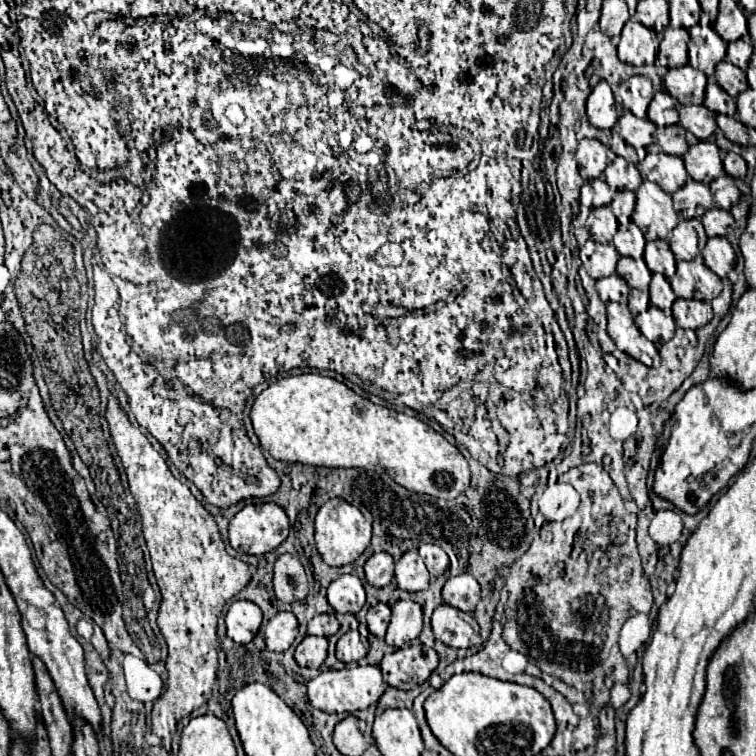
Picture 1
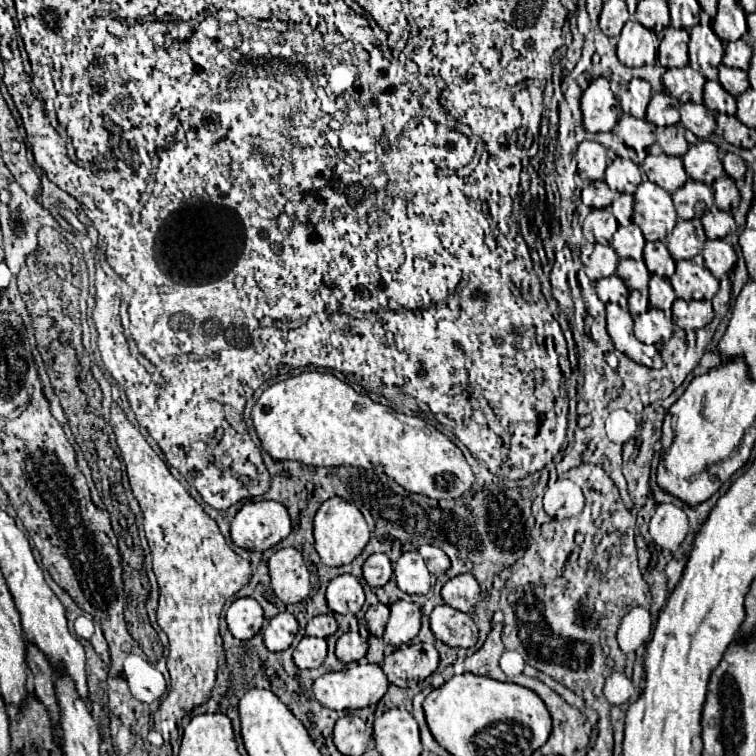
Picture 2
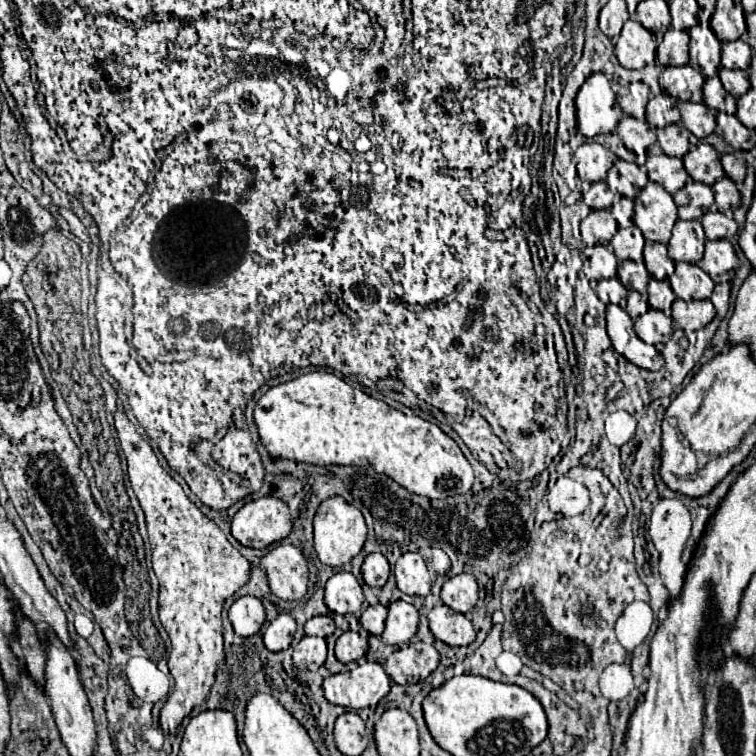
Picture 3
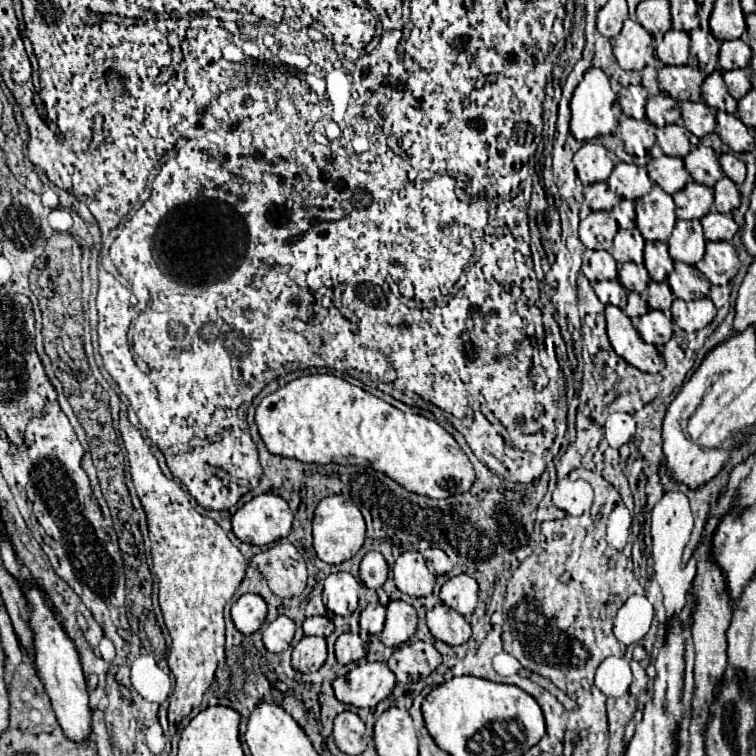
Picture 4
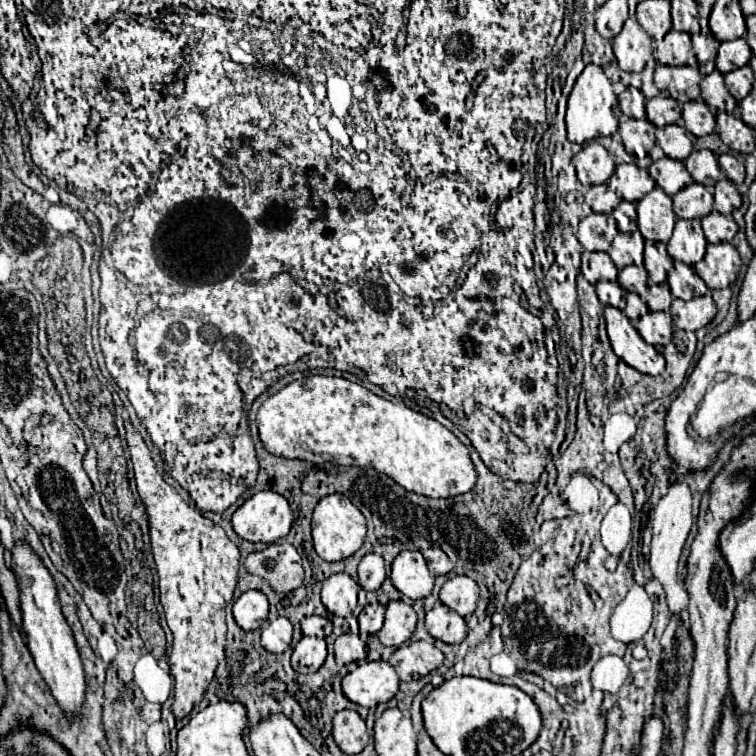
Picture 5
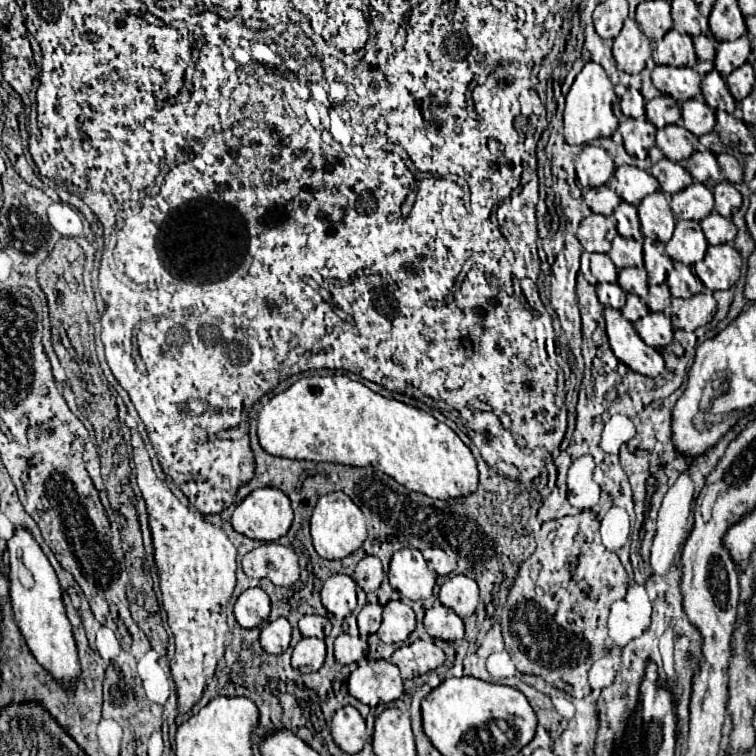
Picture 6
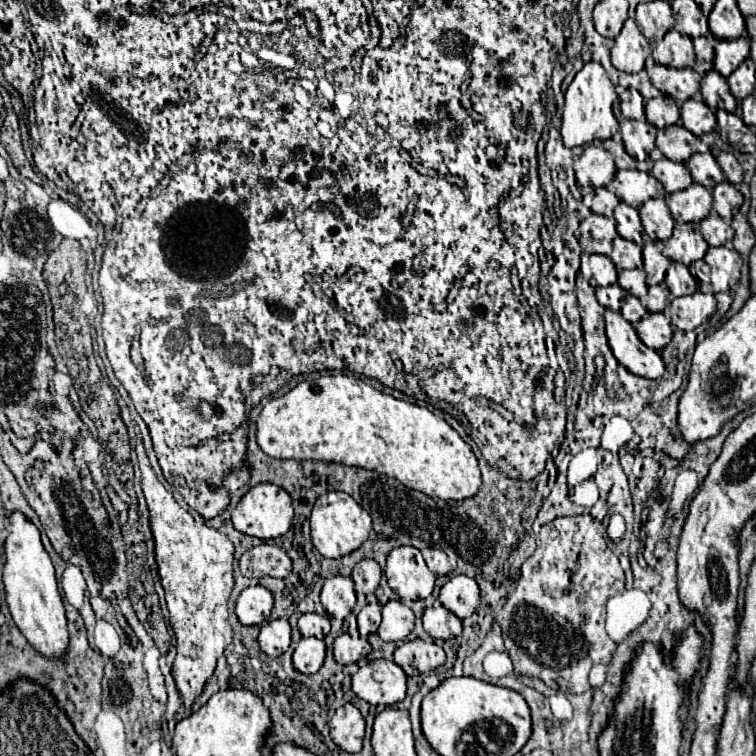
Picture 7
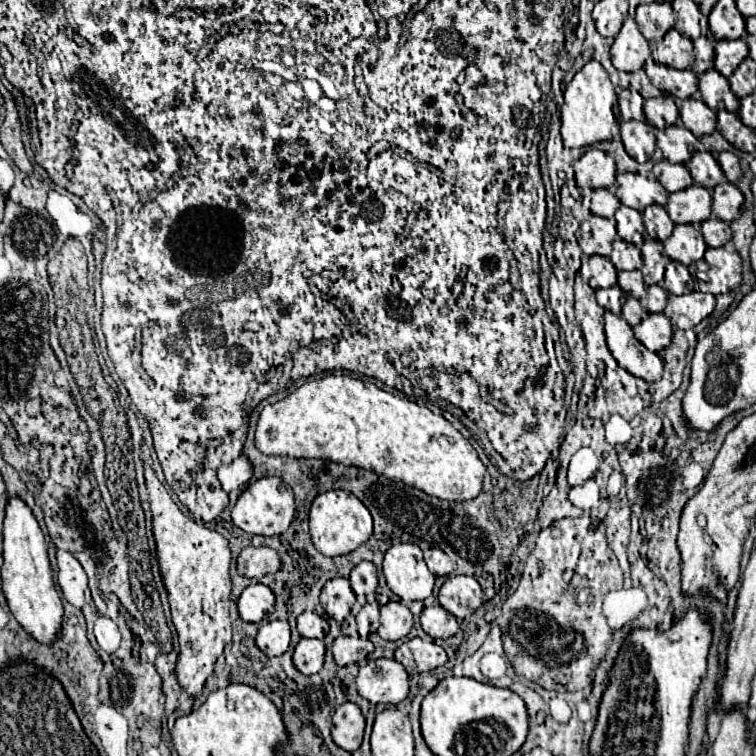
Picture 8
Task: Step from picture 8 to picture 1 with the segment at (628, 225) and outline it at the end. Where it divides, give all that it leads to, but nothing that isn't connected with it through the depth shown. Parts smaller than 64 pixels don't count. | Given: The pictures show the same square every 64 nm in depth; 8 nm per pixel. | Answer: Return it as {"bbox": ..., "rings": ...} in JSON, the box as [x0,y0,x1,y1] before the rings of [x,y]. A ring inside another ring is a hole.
{"bbox":[610,192,636,225],"rings":[[[616,192],[614,200],[612,200],[610,206],[612,212],[616,214],[616,218],[621,225],[626,225],[631,222],[631,217],[634,212],[634,202],[636,202],[636,196],[632,192]]]}

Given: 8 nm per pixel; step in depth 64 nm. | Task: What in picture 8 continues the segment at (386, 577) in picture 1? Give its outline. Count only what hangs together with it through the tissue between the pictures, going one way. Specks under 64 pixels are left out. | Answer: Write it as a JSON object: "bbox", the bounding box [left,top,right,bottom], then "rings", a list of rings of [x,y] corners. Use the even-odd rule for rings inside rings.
{"bbox":[350,562,378,596],"rings":[[[360,562],[358,566],[354,566],[350,572],[350,584],[358,596],[374,594],[376,586],[378,586],[376,566],[372,562]]]}

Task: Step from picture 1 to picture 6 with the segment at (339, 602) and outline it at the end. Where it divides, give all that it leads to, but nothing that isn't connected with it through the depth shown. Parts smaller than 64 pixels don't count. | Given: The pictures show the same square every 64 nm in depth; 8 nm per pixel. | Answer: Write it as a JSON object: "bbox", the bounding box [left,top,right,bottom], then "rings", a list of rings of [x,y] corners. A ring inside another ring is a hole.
{"bbox":[322,574,356,620],"rings":[[[346,574],[330,576],[322,586],[322,604],[338,620],[356,608],[356,582]]]}

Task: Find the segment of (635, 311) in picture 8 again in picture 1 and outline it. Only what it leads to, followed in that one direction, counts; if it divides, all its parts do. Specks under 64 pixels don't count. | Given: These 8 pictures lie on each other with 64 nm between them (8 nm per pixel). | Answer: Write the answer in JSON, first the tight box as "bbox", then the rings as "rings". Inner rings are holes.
{"bbox":[628,290,649,314],"rings":[[[630,290],[628,306],[632,314],[639,314],[649,308],[649,295],[640,290]]]}

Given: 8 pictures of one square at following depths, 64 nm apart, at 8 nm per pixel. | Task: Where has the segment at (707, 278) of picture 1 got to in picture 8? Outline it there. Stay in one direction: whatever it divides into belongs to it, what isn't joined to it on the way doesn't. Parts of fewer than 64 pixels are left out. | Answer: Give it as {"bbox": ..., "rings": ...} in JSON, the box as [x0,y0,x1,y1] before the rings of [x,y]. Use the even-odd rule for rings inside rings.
{"bbox":[663,260,694,296],"rings":[[[674,260],[666,266],[663,284],[670,294],[676,296],[688,294],[694,290],[694,280],[692,280],[688,268]]]}

